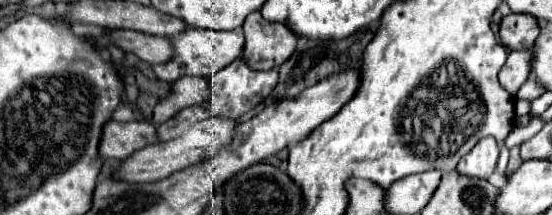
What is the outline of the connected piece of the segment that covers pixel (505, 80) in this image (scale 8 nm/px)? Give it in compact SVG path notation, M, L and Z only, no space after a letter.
M516 50L516 52L508 54L508 60L502 66L502 70L498 74L498 80L500 80L500 86L504 90L508 90L512 96L528 80L530 60L532 60L532 52L530 50L526 50L526 52L518 52Z

